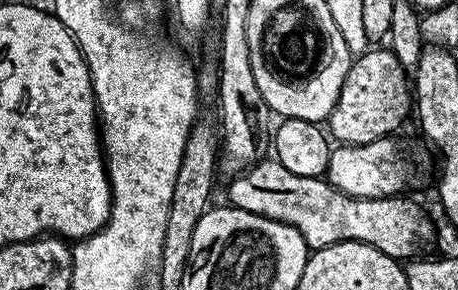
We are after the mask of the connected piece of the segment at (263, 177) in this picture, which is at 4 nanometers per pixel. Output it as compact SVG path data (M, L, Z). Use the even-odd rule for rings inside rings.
M275 159L258 160L256 165L249 166L230 181L233 182L229 185L228 204L232 208L258 213L295 227L310 250L340 241L358 241L384 253L413 253L417 240L425 241L433 233L428 215L421 213L415 202L408 201L408 196L352 197L330 185L328 180L295 175Z

